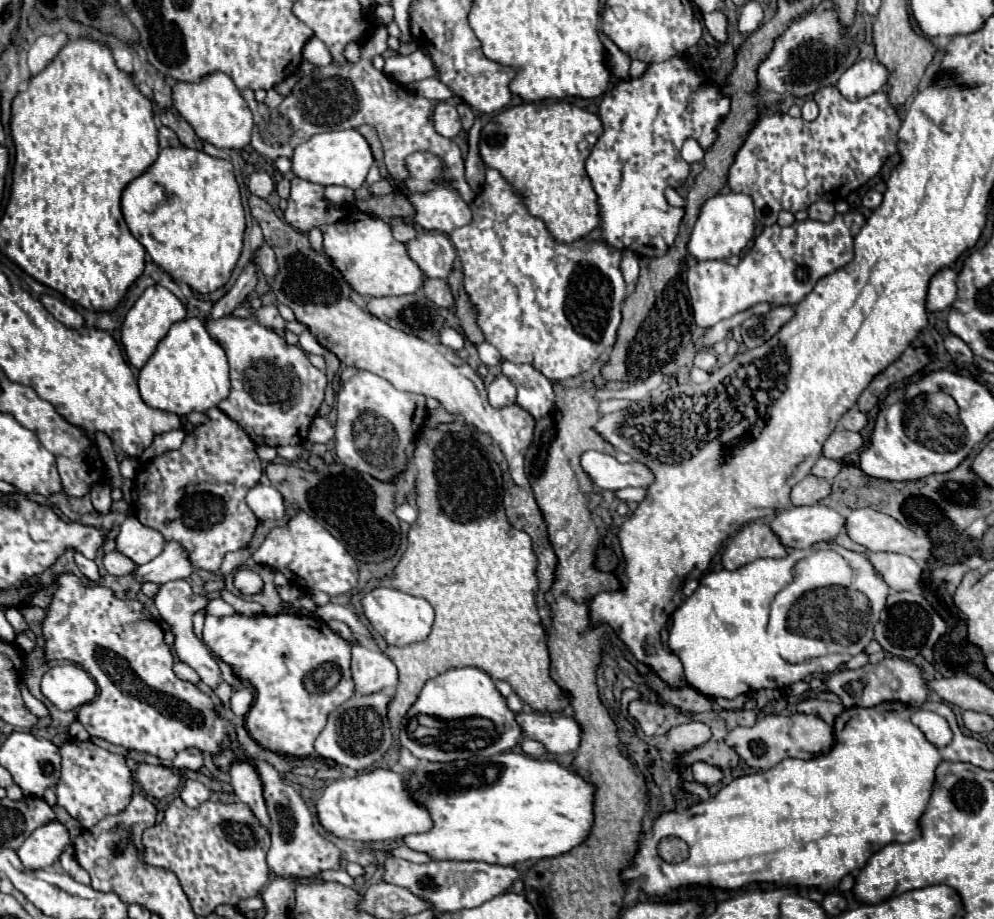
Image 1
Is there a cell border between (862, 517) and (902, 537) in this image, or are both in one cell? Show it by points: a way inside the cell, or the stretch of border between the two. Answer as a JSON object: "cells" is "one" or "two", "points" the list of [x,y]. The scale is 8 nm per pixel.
{"cells":"one","points":[[880,533]]}

